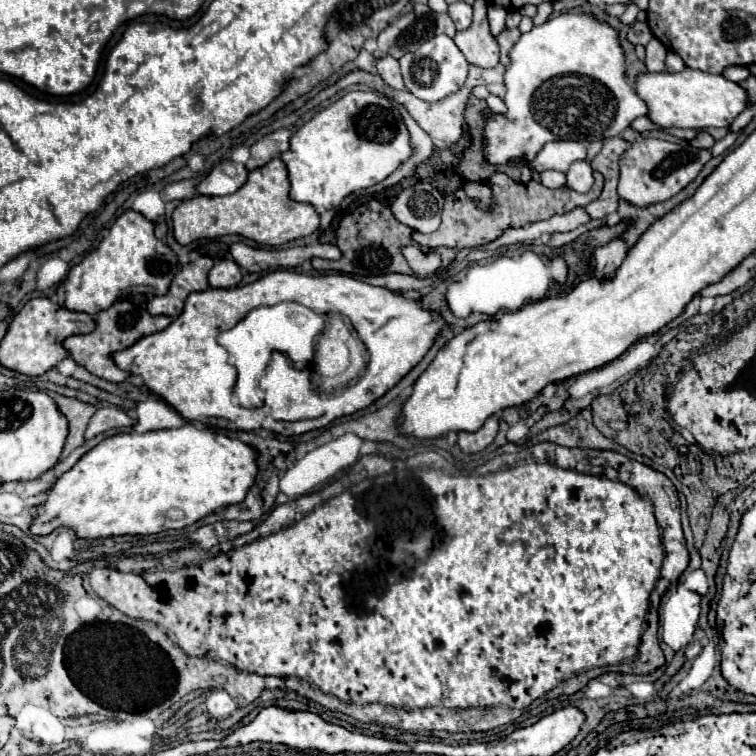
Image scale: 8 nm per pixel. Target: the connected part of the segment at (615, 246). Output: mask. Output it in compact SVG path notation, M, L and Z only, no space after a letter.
M622 238L612 240L606 246L596 248L596 252L594 252L594 258L596 258L594 276L598 280L610 280L616 274L616 268L620 268L622 260L626 258L626 254L628 254L628 248L626 248Z

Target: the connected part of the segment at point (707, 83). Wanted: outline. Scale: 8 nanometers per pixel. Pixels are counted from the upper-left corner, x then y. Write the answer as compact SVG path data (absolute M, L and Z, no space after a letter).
M684 68L678 74L640 74L636 80L636 92L642 100L648 104L648 116L652 122L656 122L660 128L696 128L704 130L710 126L726 128L734 122L734 118L744 112L750 106L748 92L732 82L726 80L722 74L708 74L702 70Z

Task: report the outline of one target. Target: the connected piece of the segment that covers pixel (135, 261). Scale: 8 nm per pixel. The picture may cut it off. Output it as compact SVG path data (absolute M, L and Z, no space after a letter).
M126 210L110 226L100 246L92 250L78 266L74 266L68 280L58 286L58 304L74 312L86 312L90 316L96 316L98 312L110 308L122 296L160 296L168 292L172 276L176 276L178 270L178 256L170 246L154 236L154 224L140 212Z

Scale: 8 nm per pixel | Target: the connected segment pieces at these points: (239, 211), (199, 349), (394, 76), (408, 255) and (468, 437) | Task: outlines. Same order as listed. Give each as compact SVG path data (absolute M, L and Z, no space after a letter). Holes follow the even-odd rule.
M280 158L270 160L264 168L248 174L248 182L230 196L194 196L184 200L172 214L174 238L180 244L190 244L200 238L220 238L224 234L240 234L258 244L280 246L288 240L310 236L320 226L320 214L312 204L294 202L290 196L290 178L286 164Z
M274 270L246 286L236 286L230 290L208 288L204 292L190 294L184 312L166 330L144 336L134 346L116 352L114 362L126 372L142 376L146 388L196 424L230 430L266 428L274 434L294 436L308 430L296 432L292 430L292 422L316 420L322 416L336 420L374 404L424 358L446 326L444 316L438 310L422 308L420 300L382 286L360 282L346 274L304 276L292 270ZM280 302L298 302L320 314L340 312L350 318L370 354L368 370L356 386L346 388L340 396L320 398L308 390L308 374L300 372L288 356L284 356L284 352L272 352L272 360L260 382L260 388L264 390L264 404L260 408L232 404L231 393L236 384L237 370L227 363L226 350L216 342L218 334L236 326L252 308L274 306Z
M384 56L378 60L378 74L382 76L382 80L396 88L396 90L404 90L404 80L402 80L402 72L400 72L400 64L398 60L394 60L392 56Z
M412 244L412 246L404 246L404 248L400 248L400 252L404 252L404 258L408 260L408 264L410 264L410 268L418 274L418 276L422 276L422 278L426 278L426 276L430 276L430 274L434 274L434 272L438 272L440 270L440 254L438 252L428 252L428 254L424 254L422 250L420 250L420 246L416 246L416 244Z
M490 416L484 426L476 432L460 432L458 434L458 446L464 454L474 454L486 450L486 446L496 438L498 432L498 416Z

